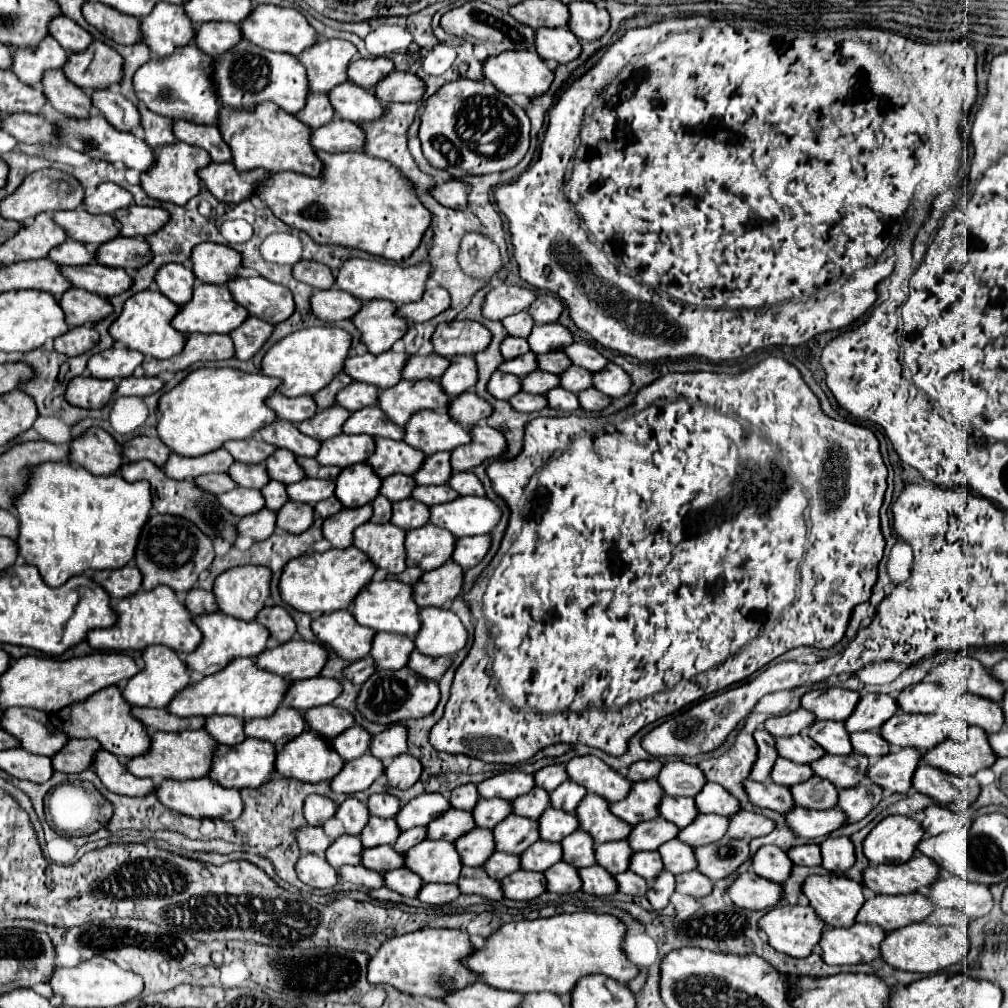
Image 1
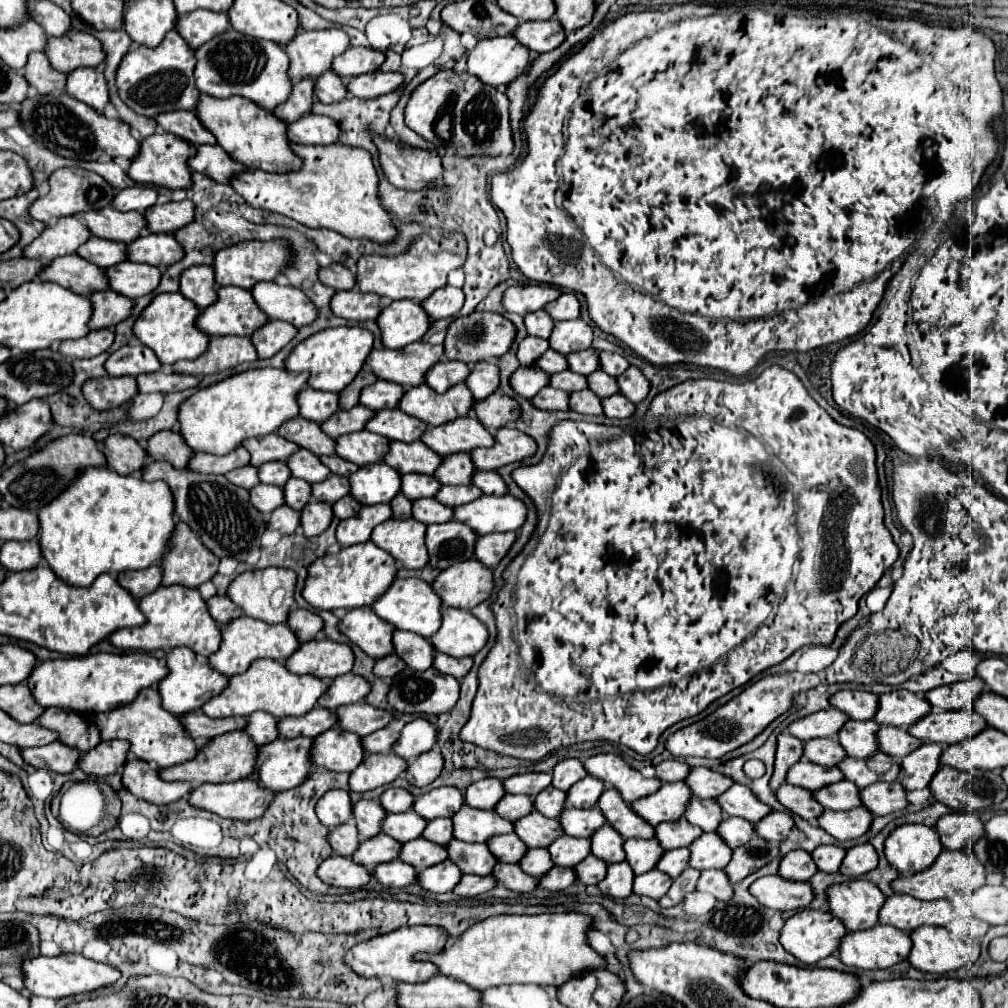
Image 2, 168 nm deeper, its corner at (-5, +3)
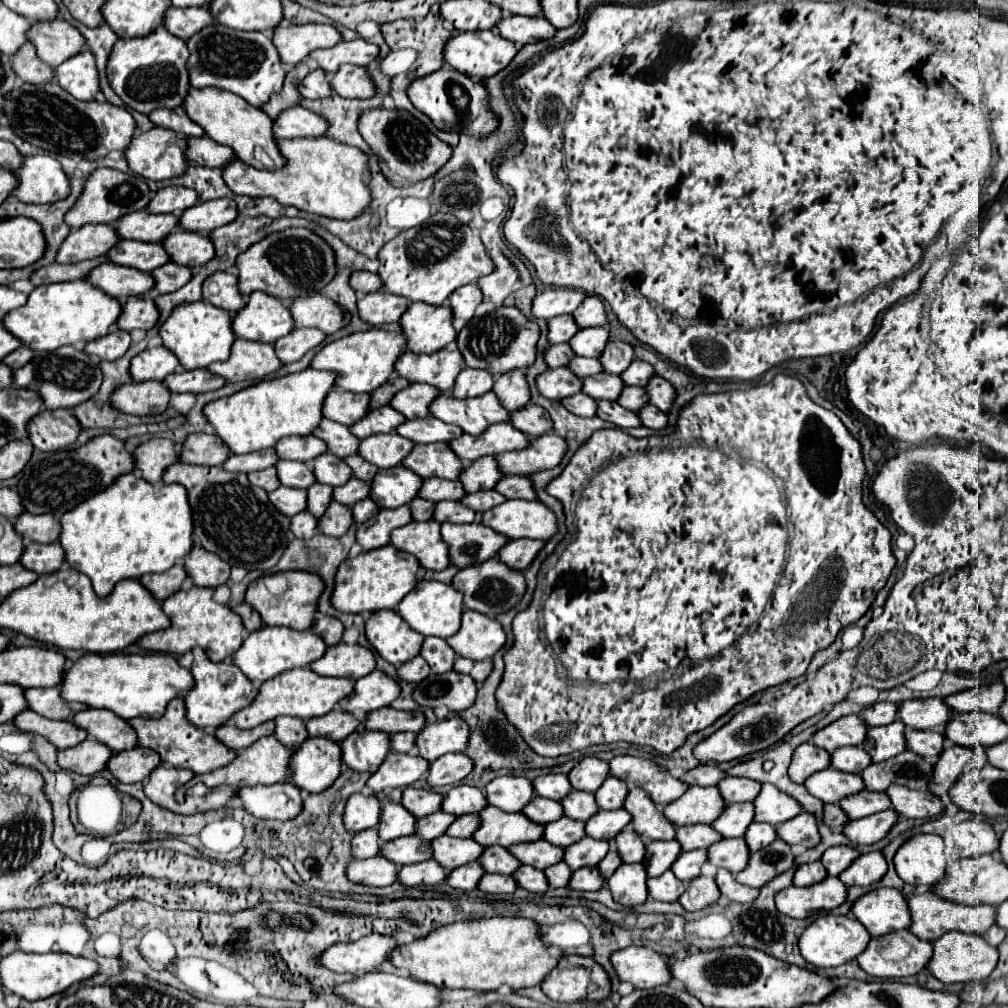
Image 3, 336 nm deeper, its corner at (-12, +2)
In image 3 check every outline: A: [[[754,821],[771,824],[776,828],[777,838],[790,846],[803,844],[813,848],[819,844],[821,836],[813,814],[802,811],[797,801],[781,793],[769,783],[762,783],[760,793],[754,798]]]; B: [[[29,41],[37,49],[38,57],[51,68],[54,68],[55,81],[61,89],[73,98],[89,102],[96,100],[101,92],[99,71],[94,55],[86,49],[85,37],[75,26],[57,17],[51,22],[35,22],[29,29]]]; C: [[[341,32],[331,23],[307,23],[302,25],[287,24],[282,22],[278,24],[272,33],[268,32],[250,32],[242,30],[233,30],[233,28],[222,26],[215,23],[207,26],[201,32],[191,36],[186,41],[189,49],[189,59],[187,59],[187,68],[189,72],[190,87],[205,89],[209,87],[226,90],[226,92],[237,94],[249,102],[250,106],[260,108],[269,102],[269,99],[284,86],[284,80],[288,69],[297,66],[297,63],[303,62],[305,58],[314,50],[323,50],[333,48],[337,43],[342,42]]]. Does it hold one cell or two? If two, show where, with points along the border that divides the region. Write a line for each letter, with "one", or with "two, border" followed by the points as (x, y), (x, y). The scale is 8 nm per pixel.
A: two, border (802, 811), (783, 821), (776, 829)
B: two, border (85, 49), (69, 57), (53, 67)
C: two, border (271, 34), (272, 43), (276, 48), (280, 61), (287, 69)

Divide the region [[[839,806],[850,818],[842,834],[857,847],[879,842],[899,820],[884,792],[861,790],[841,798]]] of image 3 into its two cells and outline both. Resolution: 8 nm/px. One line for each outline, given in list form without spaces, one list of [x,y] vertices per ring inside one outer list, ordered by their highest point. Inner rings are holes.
[[[861,790],[860,793],[841,798],[839,806],[851,820],[868,817],[870,814],[888,810],[889,807],[892,807],[891,801],[884,792],[869,790]]]
[[[892,807],[875,814],[870,814],[857,820],[849,819],[843,826],[842,834],[854,846],[875,844],[884,838],[892,826],[899,820],[898,814]]]

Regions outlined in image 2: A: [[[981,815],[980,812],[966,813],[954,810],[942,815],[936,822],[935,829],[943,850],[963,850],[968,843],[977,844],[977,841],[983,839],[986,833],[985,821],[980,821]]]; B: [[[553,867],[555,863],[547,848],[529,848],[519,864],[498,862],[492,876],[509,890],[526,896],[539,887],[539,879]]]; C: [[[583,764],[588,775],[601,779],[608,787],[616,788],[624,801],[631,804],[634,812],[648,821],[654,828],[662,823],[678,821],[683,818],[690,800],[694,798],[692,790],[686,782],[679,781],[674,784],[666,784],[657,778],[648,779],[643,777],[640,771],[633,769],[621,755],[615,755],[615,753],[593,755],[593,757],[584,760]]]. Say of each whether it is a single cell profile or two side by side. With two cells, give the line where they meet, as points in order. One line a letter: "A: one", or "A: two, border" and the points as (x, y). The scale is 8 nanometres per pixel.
A: one
B: two, border (519, 863), (519, 866), (525, 872), (528, 872), (538, 880)
C: two, border (663, 783), (655, 792), (637, 798), (631, 804)

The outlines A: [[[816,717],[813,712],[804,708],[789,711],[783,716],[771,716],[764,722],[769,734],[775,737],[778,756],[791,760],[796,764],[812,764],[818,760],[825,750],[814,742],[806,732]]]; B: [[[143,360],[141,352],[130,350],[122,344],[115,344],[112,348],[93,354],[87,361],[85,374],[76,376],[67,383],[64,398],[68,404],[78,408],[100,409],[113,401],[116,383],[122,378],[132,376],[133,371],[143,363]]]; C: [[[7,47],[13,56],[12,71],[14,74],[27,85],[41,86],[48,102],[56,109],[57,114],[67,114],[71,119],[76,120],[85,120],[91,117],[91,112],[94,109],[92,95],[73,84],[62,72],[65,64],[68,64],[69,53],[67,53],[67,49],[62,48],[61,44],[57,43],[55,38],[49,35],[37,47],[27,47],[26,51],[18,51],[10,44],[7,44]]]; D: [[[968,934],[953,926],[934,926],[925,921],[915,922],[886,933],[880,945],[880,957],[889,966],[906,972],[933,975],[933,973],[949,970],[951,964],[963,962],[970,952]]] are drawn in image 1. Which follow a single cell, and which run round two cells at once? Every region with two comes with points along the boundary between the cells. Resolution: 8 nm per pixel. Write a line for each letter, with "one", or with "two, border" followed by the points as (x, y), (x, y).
A: two, border (805, 731), (793, 735), (775, 737)
B: two, border (85, 374), (87, 373), (97, 378), (112, 379), (116, 382)
C: two, border (61, 71), (59, 69), (48, 70), (43, 75), (41, 85)
D: one

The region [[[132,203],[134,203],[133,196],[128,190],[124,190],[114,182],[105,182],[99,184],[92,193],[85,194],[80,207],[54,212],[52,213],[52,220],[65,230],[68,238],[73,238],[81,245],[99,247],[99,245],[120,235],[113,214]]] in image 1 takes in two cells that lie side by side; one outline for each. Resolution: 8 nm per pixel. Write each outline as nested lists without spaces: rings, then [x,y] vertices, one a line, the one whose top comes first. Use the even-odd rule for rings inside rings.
[[[114,182],[99,184],[96,190],[84,195],[82,208],[89,214],[111,214],[134,203],[133,196],[128,190]]]
[[[82,206],[52,213],[52,220],[63,228],[68,238],[91,247],[119,236],[119,227],[111,214],[89,214]]]

